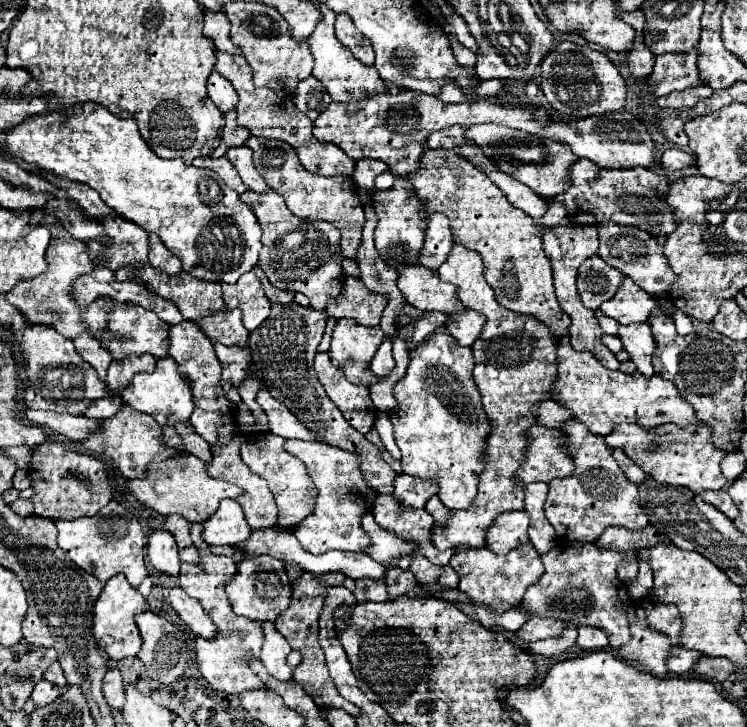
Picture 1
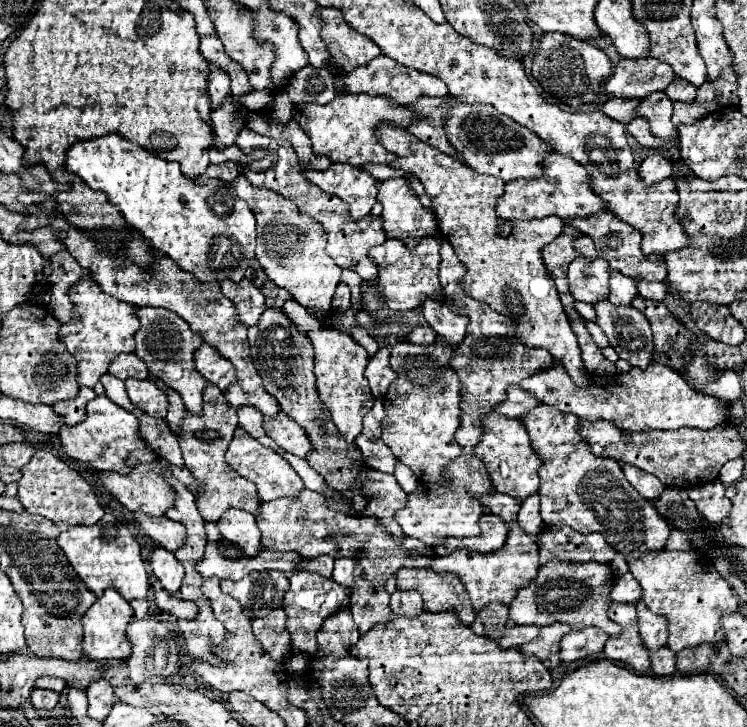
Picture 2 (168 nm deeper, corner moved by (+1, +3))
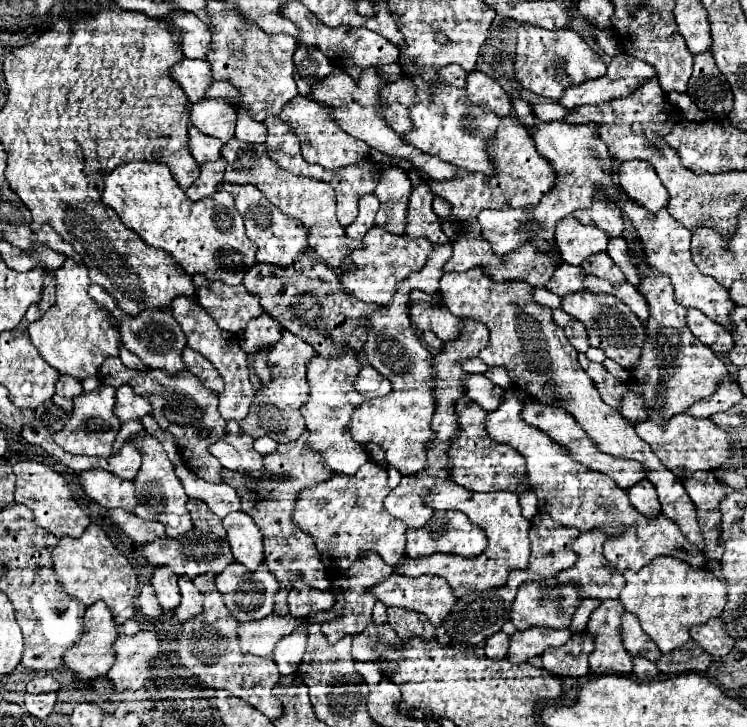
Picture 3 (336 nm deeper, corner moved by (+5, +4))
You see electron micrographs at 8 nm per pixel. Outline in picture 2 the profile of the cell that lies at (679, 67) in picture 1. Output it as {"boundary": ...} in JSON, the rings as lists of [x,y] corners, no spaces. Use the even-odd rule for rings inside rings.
{"boundary":[[[622,58],[604,82],[604,94],[610,98],[642,100],[652,92],[666,90],[674,78],[672,68],[656,58]]]}

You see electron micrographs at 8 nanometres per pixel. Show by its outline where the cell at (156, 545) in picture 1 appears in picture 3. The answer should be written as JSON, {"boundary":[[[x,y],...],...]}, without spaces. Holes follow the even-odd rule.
{"boundary":[[[154,567],[154,575],[152,575],[150,583],[156,589],[156,597],[164,609],[164,613],[172,613],[172,609],[178,607],[178,603],[180,603],[176,573],[170,567]]]}

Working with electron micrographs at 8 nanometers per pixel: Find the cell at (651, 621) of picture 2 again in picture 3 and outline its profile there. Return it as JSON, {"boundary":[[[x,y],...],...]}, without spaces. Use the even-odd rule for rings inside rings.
{"boundary":[[[624,613],[622,615],[622,641],[624,641],[624,647],[630,655],[642,655],[646,659],[652,659],[652,661],[658,661],[662,651],[656,647],[656,643],[644,635],[642,627],[640,627],[640,619],[632,613]]]}

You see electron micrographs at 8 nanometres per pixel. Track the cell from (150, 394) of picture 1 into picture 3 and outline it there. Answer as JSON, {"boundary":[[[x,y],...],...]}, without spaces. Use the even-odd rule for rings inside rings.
{"boundary":[[[122,385],[116,389],[116,415],[120,417],[122,423],[128,419],[142,419],[150,411],[152,411],[150,399],[134,393],[132,387]]]}

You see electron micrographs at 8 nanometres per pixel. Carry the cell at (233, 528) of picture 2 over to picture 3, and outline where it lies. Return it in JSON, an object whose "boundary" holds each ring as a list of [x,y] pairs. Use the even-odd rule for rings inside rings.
{"boundary":[[[242,511],[228,513],[222,523],[228,533],[226,537],[228,537],[228,543],[232,547],[236,561],[246,565],[248,571],[256,571],[258,565],[264,561],[262,533],[258,525]]]}

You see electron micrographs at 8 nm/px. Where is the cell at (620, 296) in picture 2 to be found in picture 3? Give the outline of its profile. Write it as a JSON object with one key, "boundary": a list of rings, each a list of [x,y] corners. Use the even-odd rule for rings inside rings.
{"boundary":[[[604,251],[602,255],[594,255],[592,259],[588,259],[588,263],[582,263],[584,271],[590,275],[596,275],[600,279],[606,279],[610,283],[624,283],[624,273],[620,271],[620,267],[610,259],[610,255]]]}

